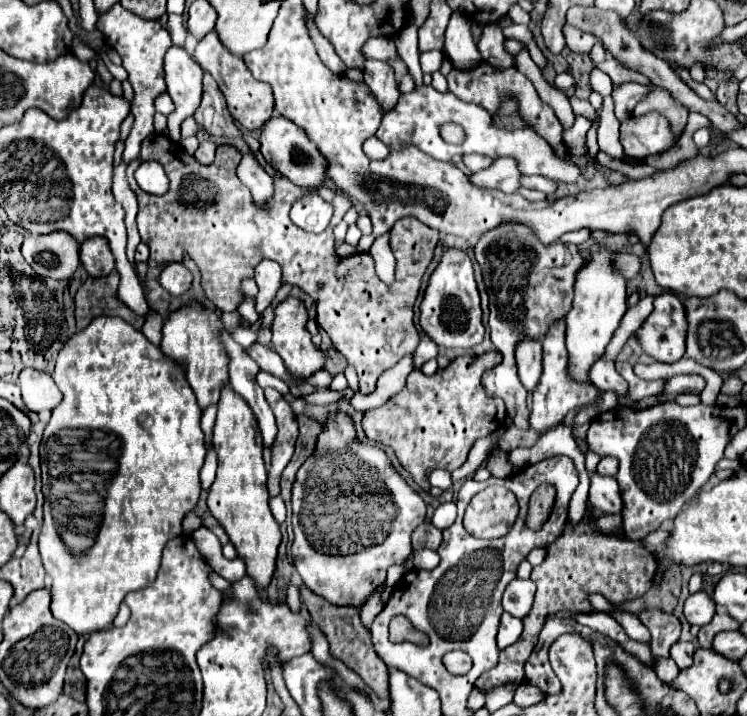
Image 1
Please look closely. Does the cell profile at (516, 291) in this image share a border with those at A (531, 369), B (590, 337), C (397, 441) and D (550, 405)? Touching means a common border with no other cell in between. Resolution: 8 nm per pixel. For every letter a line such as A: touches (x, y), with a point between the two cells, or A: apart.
A: touches (516, 363)
B: touches (573, 289)
C: touches (485, 390)
D: touches (550, 326)

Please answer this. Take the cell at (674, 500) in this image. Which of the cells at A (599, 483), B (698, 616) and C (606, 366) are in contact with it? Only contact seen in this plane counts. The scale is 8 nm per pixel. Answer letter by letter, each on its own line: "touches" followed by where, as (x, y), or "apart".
A: touches (620, 494)
B: apart
C: touches (627, 406)

